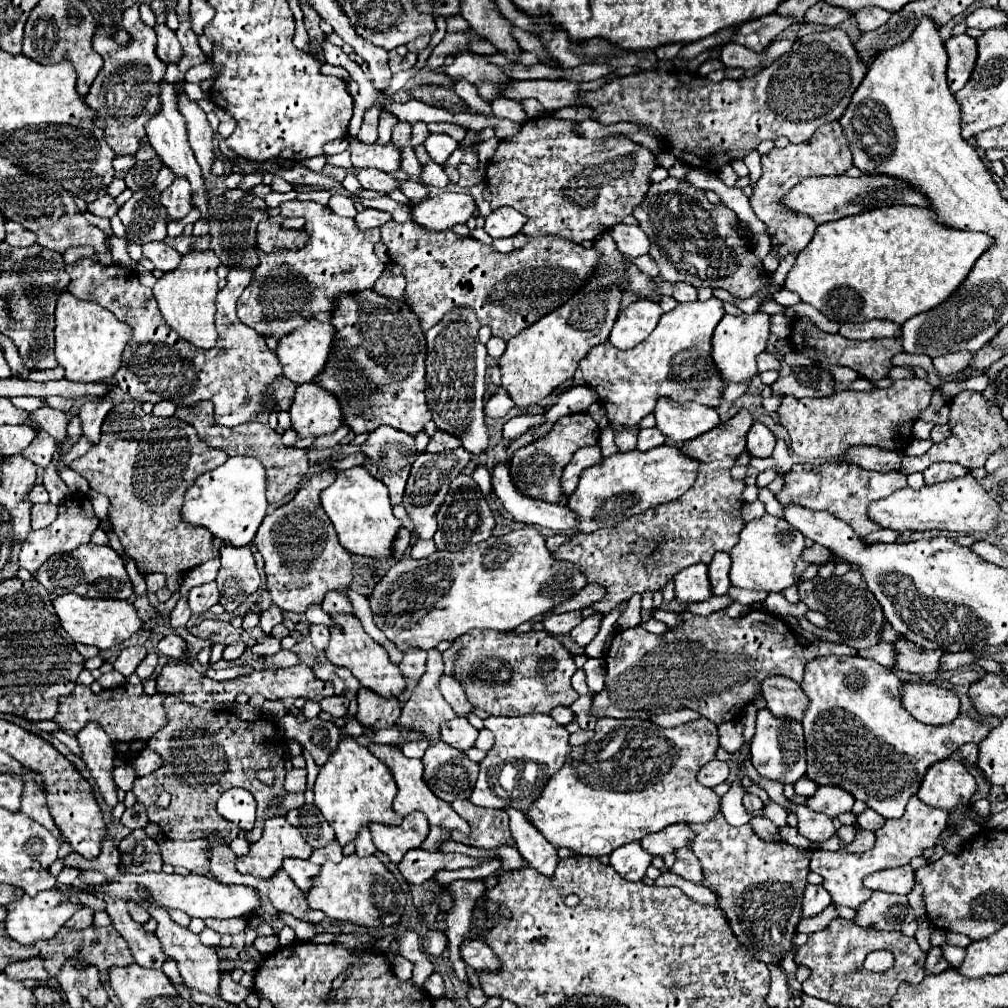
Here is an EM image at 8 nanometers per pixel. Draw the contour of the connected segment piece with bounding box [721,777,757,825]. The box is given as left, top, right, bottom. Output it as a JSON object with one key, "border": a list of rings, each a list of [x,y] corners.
{"border":[[[737,777],[721,801],[721,813],[727,819],[727,823],[731,823],[731,825],[745,825],[751,817],[757,815],[757,813],[749,815],[745,811],[743,803],[741,803],[743,795],[745,795],[745,787],[741,785],[741,777]]]}

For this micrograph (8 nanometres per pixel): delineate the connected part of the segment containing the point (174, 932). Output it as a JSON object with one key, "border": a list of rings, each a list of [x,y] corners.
{"border":[[[147,905],[147,913],[151,915],[151,919],[157,921],[157,929],[155,929],[155,935],[157,939],[161,941],[161,949],[165,949],[165,955],[173,957],[179,965],[179,971],[181,971],[181,977],[183,977],[183,983],[189,987],[189,989],[199,989],[203,993],[207,993],[209,997],[213,999],[219,999],[219,967],[217,967],[217,953],[215,949],[211,947],[205,947],[201,941],[199,941],[199,935],[191,933],[187,927],[181,927],[177,925],[175,921],[171,921],[169,913],[165,913],[165,909],[157,909],[157,905],[153,905],[153,909],[149,909]]]}

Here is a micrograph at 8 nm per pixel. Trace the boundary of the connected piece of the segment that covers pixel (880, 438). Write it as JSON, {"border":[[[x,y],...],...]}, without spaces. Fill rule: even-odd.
{"border":[[[925,379],[895,381],[889,389],[873,391],[839,391],[823,399],[785,397],[779,415],[791,437],[791,449],[803,459],[835,457],[851,445],[877,445],[883,449],[903,451],[911,441],[913,421],[929,405],[933,387]]]}

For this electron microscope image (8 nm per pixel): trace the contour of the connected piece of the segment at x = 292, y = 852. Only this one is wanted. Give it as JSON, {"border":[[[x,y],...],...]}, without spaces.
{"border":[[[277,815],[277,817],[269,817],[265,821],[263,835],[257,843],[251,845],[251,851],[237,859],[237,871],[249,873],[249,875],[255,875],[255,877],[271,877],[271,875],[277,873],[277,869],[281,867],[281,861],[285,857],[309,859],[309,855],[311,855],[311,847],[305,841],[305,837],[301,835],[301,831],[295,825],[289,825],[289,821],[283,815]]]}

